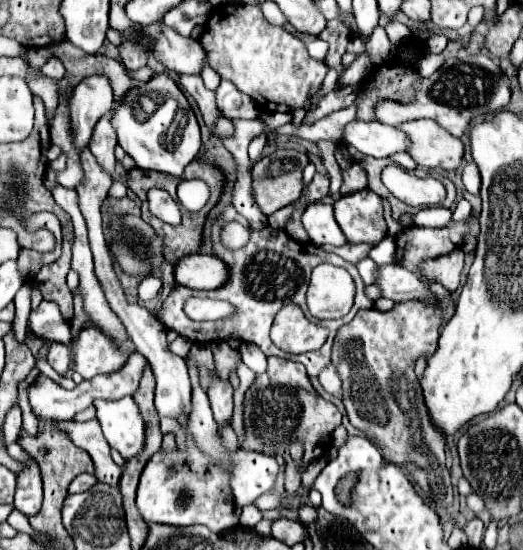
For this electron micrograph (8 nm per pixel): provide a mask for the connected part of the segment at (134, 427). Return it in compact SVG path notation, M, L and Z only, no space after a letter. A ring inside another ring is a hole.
M123 397L117 401L99 399L95 407L107 443L113 449L117 449L125 461L141 455L145 447L145 423L141 419L135 399L133 397Z

